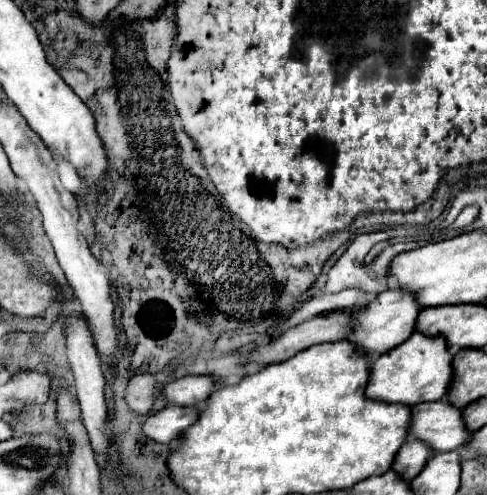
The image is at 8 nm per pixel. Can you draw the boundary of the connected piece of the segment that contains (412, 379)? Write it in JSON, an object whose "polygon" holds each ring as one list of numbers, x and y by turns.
{"polygon":[[419,331,401,343,399,347,379,355,371,365,371,379,367,385,367,397,387,401,387,403,405,403,417,405,423,401,441,401,447,397,447,391,453,383,453,355,443,335,427,337]]}

